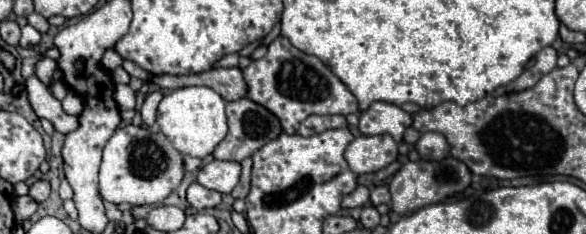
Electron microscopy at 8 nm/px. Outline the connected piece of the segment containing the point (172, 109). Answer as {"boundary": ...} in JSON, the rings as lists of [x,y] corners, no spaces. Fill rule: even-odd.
{"boundary":[[[184,87],[166,93],[158,105],[156,123],[182,155],[192,155],[200,159],[210,155],[228,133],[224,99],[210,87]]]}

